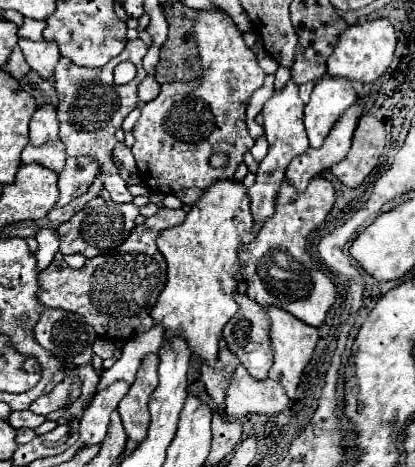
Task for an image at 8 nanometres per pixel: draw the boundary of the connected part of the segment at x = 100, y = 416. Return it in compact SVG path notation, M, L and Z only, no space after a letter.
M116 382L110 388L96 392L94 400L84 410L84 416L80 420L80 436L78 436L80 448L92 446L92 444L102 444L108 422L110 422L110 414L112 414L112 410L118 408L118 404L124 398L124 394L128 392L128 388L130 386L126 382Z

